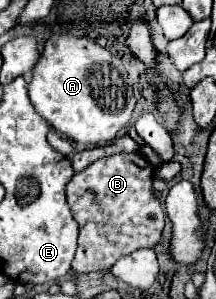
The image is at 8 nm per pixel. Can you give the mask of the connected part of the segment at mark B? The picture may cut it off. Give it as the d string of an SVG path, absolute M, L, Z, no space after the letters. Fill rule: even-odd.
M141 152L133 154L113 154L89 164L83 172L77 172L67 184L67 204L73 212L73 218L83 228L81 246L73 258L73 270L79 274L103 272L109 270L121 256L131 254L139 248L153 248L165 226L165 212L159 200L153 196L153 166L145 166L145 156Z

